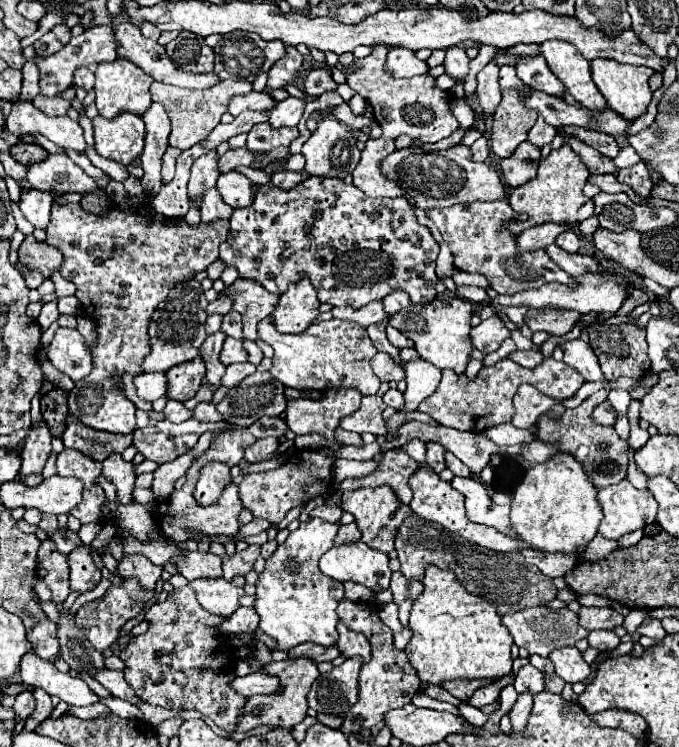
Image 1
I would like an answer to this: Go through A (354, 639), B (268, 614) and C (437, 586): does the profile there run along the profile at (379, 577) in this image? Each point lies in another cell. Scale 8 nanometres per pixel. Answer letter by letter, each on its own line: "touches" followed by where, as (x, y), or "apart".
A: apart
B: touches (325, 573)
C: apart

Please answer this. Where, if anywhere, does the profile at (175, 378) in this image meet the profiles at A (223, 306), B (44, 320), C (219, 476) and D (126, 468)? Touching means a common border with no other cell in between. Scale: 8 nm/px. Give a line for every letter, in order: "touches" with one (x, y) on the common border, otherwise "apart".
A: apart
B: apart
C: apart
D: apart

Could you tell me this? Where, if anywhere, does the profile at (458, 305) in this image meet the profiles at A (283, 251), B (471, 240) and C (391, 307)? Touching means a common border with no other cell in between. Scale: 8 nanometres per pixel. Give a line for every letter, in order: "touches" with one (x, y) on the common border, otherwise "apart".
A: touches (425, 303)
B: apart
C: touches (400, 310)

